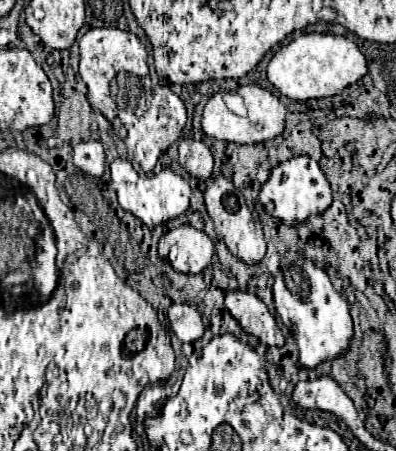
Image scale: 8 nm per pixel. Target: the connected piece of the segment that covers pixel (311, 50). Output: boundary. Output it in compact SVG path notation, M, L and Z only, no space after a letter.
M303 34L295 38L291 44L281 46L267 66L267 80L279 90L279 94L291 100L315 100L341 94L347 86L355 84L365 74L367 74L367 60L357 48L357 44L347 40L345 36L333 36L333 34Z

